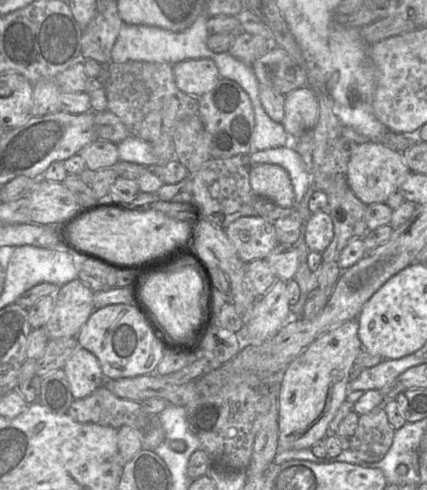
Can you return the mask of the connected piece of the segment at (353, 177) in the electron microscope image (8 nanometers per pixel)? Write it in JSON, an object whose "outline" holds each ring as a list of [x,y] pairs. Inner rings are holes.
{"outline":[[[365,142],[358,144],[353,151],[348,163],[346,179],[357,198],[369,205],[385,203],[392,193],[397,192],[410,172],[403,160],[402,153],[381,143]]]}

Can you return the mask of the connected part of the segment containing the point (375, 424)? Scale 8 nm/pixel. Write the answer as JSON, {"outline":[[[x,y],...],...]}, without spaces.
{"outline":[[[383,406],[376,407],[359,416],[350,450],[365,462],[379,462],[391,447],[395,431]]]}

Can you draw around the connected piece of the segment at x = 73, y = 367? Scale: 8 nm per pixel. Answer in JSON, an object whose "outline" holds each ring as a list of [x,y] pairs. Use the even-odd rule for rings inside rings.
{"outline":[[[83,347],[76,349],[63,369],[74,399],[91,395],[106,381],[97,357]]]}

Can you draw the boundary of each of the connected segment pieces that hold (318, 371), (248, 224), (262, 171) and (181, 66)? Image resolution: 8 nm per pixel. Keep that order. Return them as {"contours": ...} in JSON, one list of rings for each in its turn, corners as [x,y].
{"contours":[[[[352,319],[346,321],[340,325],[335,326],[330,329],[315,341],[313,341],[308,347],[306,347],[283,371],[281,374],[281,382],[278,387],[278,421],[279,421],[279,438],[278,438],[278,447],[277,452],[287,451],[292,449],[305,449],[311,448],[316,442],[324,440],[326,437],[326,430],[328,424],[334,418],[336,412],[338,411],[340,405],[346,400],[346,395],[349,390],[349,374],[352,366],[354,365],[355,359],[362,349],[361,341],[358,337],[358,328],[359,324],[357,319]]],[[[243,216],[233,221],[225,233],[238,257],[245,263],[266,259],[278,244],[274,226],[259,216]]],[[[269,163],[252,165],[250,185],[258,195],[280,207],[295,206],[295,195],[290,176],[279,165]]],[[[210,58],[188,59],[173,65],[177,87],[184,93],[200,98],[220,79],[216,63]]]]}

